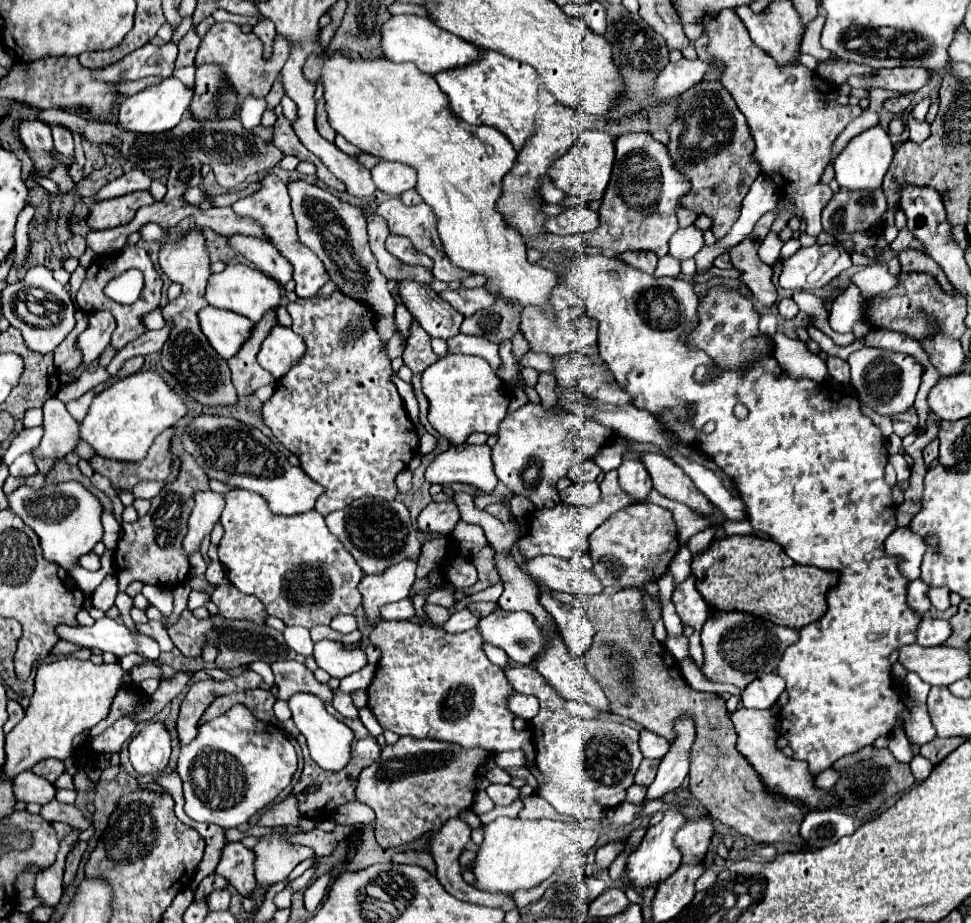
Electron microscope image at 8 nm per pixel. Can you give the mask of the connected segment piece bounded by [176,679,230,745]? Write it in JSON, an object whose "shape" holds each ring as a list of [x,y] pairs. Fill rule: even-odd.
{"shape":[[[206,679],[190,685],[182,705],[180,713],[176,719],[176,733],[180,739],[180,745],[186,745],[192,741],[198,733],[198,721],[204,713],[204,709],[222,693],[230,691],[228,681],[216,681],[216,679]]]}

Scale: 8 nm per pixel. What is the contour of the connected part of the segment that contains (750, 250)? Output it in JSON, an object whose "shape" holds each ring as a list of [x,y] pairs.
{"shape":[[[766,213],[758,219],[754,231],[744,241],[728,249],[732,267],[740,271],[740,283],[746,285],[752,291],[754,299],[766,309],[770,309],[776,303],[776,287],[772,285],[772,267],[758,257],[758,249],[764,237],[768,235],[772,221],[774,215]]]}

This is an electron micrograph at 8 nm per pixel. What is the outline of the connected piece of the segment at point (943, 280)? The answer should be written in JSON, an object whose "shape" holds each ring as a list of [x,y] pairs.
{"shape":[[[904,249],[904,251],[898,253],[898,257],[900,257],[900,265],[902,265],[904,273],[912,273],[912,271],[916,271],[916,273],[920,273],[920,271],[930,273],[944,287],[944,291],[952,293],[952,285],[950,285],[948,277],[940,269],[940,265],[936,265],[932,261],[932,257],[928,257],[926,253],[920,253],[918,249]]]}

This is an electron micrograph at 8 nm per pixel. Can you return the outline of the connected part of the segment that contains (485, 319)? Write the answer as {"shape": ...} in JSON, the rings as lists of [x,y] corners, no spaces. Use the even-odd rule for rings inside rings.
{"shape":[[[498,299],[488,311],[476,311],[476,315],[464,317],[460,331],[486,337],[492,343],[502,343],[520,331],[520,313],[506,301]]]}

